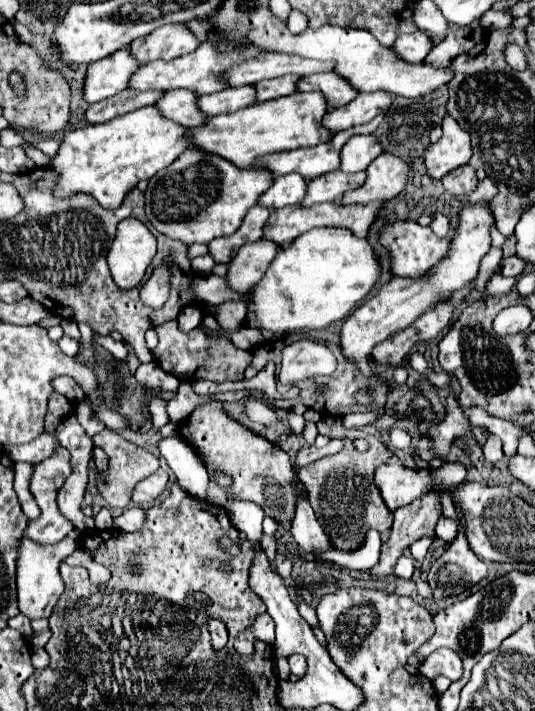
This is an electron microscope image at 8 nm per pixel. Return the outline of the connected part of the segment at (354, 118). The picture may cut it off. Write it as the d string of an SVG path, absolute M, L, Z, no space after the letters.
M372 92L372 94L358 94L356 100L352 100L348 106L340 106L336 110L328 110L322 118L322 126L330 130L332 134L338 134L342 130L348 130L352 126L368 124L374 116L388 110L394 96L384 92Z

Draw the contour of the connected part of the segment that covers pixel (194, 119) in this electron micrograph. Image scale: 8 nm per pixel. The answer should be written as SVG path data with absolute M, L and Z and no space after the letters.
M170 90L170 92L164 92L164 96L156 100L154 106L164 118L174 120L180 126L194 128L206 122L206 118L200 116L200 110L196 110L196 98L198 96L188 94L188 90Z

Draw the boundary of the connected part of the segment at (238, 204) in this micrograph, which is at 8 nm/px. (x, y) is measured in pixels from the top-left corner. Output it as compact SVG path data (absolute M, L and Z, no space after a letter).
M186 150L148 182L146 218L168 238L180 240L188 246L194 242L208 244L214 238L236 232L246 212L258 202L258 196L272 186L272 182L272 174L252 174L252 170L240 170L220 156Z

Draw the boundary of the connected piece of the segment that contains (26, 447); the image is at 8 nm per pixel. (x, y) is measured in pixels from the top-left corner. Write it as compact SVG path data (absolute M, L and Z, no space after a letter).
M42 434L36 440L32 440L30 444L20 444L20 446L12 446L6 444L4 452L14 458L14 462L38 462L40 458L48 458L48 454L52 454L52 446L56 444L56 438L52 434Z

